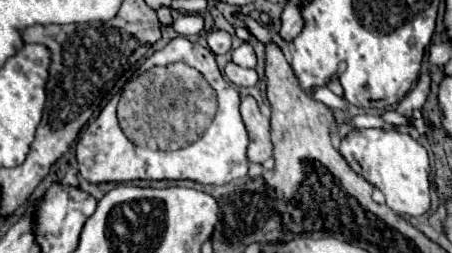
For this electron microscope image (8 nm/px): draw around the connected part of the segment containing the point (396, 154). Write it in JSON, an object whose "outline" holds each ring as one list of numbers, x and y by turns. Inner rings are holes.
{"outline":[[354,129,341,141,339,151,355,173,365,177,385,195,387,207,397,215,419,217,429,211,429,155,413,137,395,129]]}

